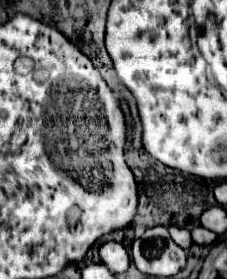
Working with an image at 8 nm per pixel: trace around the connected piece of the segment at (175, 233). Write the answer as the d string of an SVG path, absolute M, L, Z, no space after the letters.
M169 225L169 235L171 235L171 239L179 245L179 247L183 247L183 249L189 249L191 247L191 233L187 231L187 229L183 229L183 227L177 227L177 225Z

